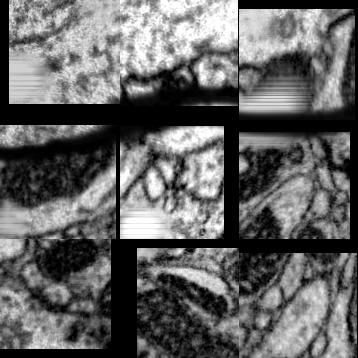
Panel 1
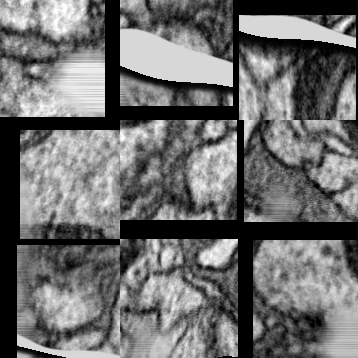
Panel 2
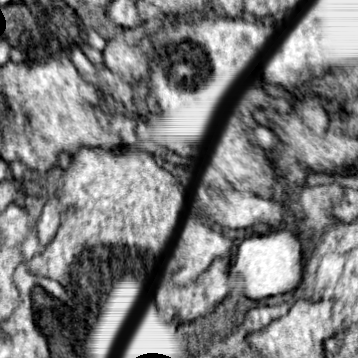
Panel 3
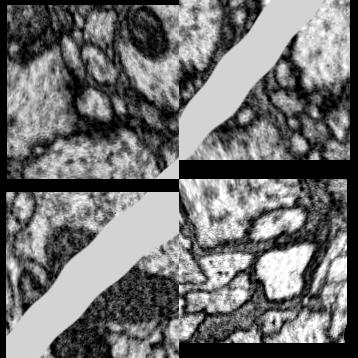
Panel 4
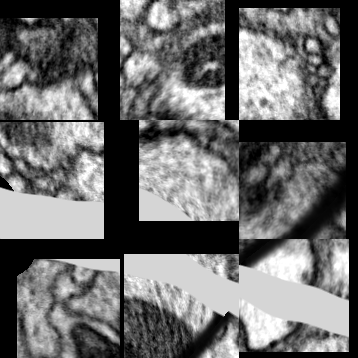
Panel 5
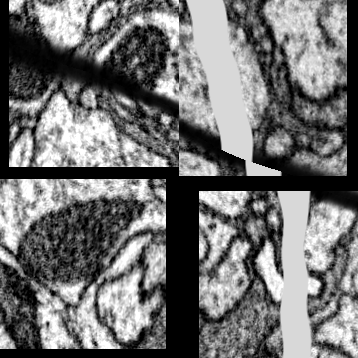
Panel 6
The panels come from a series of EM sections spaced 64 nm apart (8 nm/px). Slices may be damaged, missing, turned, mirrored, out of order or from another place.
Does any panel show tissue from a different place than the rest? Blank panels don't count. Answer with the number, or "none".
1

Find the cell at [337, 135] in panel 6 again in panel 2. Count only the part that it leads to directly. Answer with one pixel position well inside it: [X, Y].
[33, 69]

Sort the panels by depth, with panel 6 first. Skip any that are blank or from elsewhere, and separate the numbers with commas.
6, 2, 5, 3, 4

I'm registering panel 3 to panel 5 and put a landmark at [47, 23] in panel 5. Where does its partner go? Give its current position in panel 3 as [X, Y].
[18, 1]

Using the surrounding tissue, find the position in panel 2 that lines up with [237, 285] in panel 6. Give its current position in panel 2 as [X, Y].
[275, 140]

